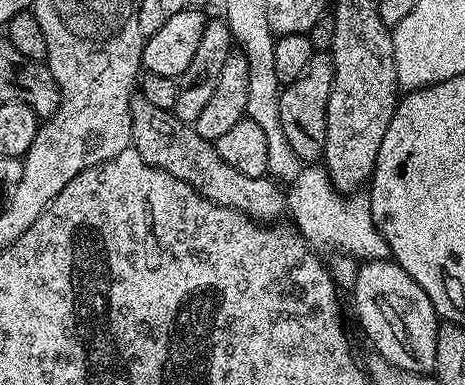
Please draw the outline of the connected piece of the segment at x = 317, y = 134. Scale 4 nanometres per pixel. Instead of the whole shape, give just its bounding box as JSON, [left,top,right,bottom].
[279,53,334,164]

